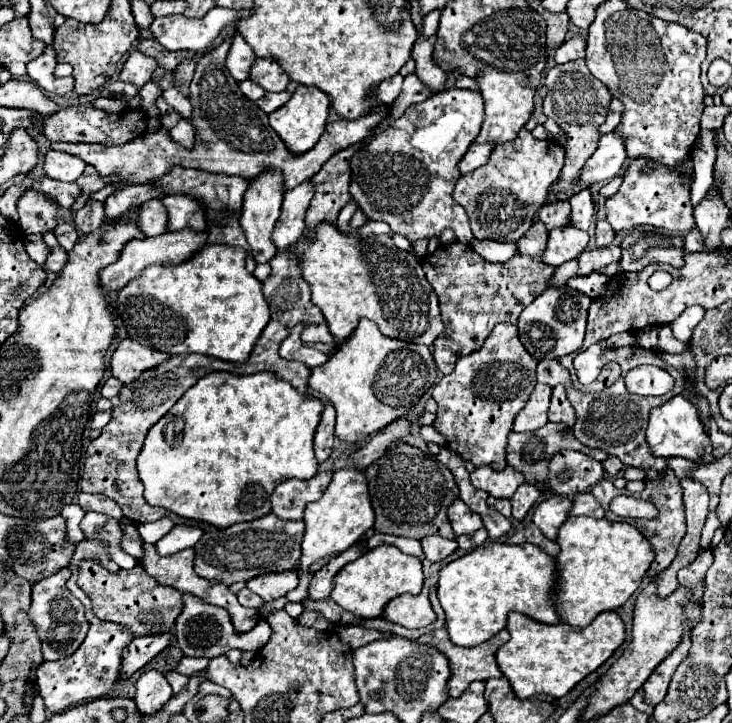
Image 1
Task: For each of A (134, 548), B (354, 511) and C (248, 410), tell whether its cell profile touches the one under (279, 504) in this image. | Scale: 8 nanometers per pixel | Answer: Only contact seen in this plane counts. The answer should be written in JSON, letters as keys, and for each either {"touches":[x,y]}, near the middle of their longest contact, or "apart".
{"A":"apart","B":{"touches":[319,498]},"C":{"touches":[286,480]}}

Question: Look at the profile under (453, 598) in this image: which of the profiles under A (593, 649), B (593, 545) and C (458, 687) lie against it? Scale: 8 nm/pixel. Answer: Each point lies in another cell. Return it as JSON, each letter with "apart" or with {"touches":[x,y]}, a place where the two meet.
{"A":{"touches":[531,617]},"B":{"touches":[555,589]},"C":{"touches":[470,646]}}

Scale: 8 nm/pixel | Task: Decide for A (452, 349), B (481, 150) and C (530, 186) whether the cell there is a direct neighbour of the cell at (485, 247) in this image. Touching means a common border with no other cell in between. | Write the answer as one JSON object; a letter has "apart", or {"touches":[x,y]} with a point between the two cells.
{"A":{"touches":[489,260]},"B":"apart","C":{"touches":[494,240]}}

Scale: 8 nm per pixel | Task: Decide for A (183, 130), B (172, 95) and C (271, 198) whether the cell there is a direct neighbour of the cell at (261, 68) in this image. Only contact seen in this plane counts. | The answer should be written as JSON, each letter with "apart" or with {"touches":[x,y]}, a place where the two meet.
{"A":"apart","B":"apart","C":"apart"}

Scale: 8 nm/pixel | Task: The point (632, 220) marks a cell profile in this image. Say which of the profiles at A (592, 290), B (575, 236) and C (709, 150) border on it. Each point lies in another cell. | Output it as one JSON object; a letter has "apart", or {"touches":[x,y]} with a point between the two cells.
{"A":"apart","B":"apart","C":{"touches":[690,194]}}

